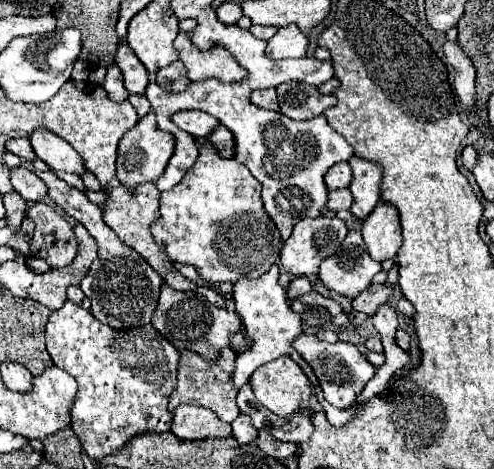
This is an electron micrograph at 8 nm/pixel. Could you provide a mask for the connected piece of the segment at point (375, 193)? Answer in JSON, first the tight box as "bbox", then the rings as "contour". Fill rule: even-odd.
{"bbox":[349,156,383,218],"contour":[[[351,156],[349,160],[353,168],[353,182],[349,186],[355,204],[351,212],[359,218],[365,218],[381,200],[381,178],[383,178],[383,168],[371,160],[363,160],[359,156]]]}

